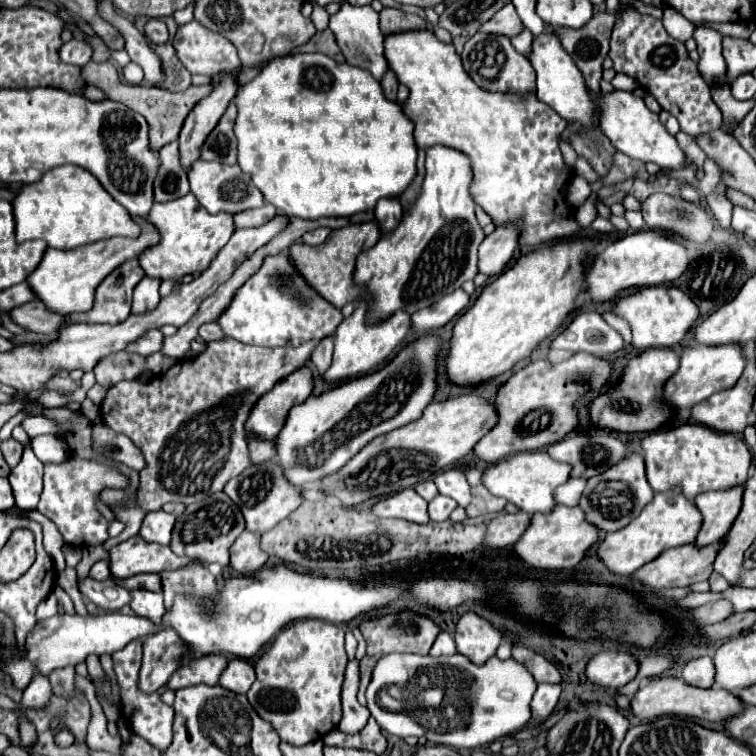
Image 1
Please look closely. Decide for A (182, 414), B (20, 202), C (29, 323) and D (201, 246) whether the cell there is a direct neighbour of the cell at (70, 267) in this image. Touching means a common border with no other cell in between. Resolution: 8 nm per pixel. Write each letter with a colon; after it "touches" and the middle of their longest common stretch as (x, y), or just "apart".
A: apart
B: touches (103, 239)
C: touches (49, 309)
D: touches (156, 239)

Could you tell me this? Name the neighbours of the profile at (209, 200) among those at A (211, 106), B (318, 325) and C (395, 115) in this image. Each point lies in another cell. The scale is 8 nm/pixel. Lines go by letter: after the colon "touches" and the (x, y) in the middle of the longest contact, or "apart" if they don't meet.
A: touches (192, 165)
B: apart
C: touches (252, 181)

